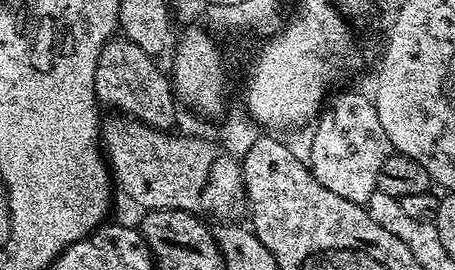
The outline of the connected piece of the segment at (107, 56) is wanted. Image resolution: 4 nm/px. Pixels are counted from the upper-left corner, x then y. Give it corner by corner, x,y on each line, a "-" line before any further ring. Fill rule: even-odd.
123,36
109,38
98,56
98,64
96,65
94,88
96,89
97,103
101,107
113,106
111,108
113,111
126,114
129,118
137,118
139,122
153,126
155,130
171,131
175,127
172,125
176,122
176,102
178,103
178,98
174,93
174,86
169,75
165,71
163,74
156,62
159,61
153,55
142,52
142,48
138,48
138,44
134,44
130,39

